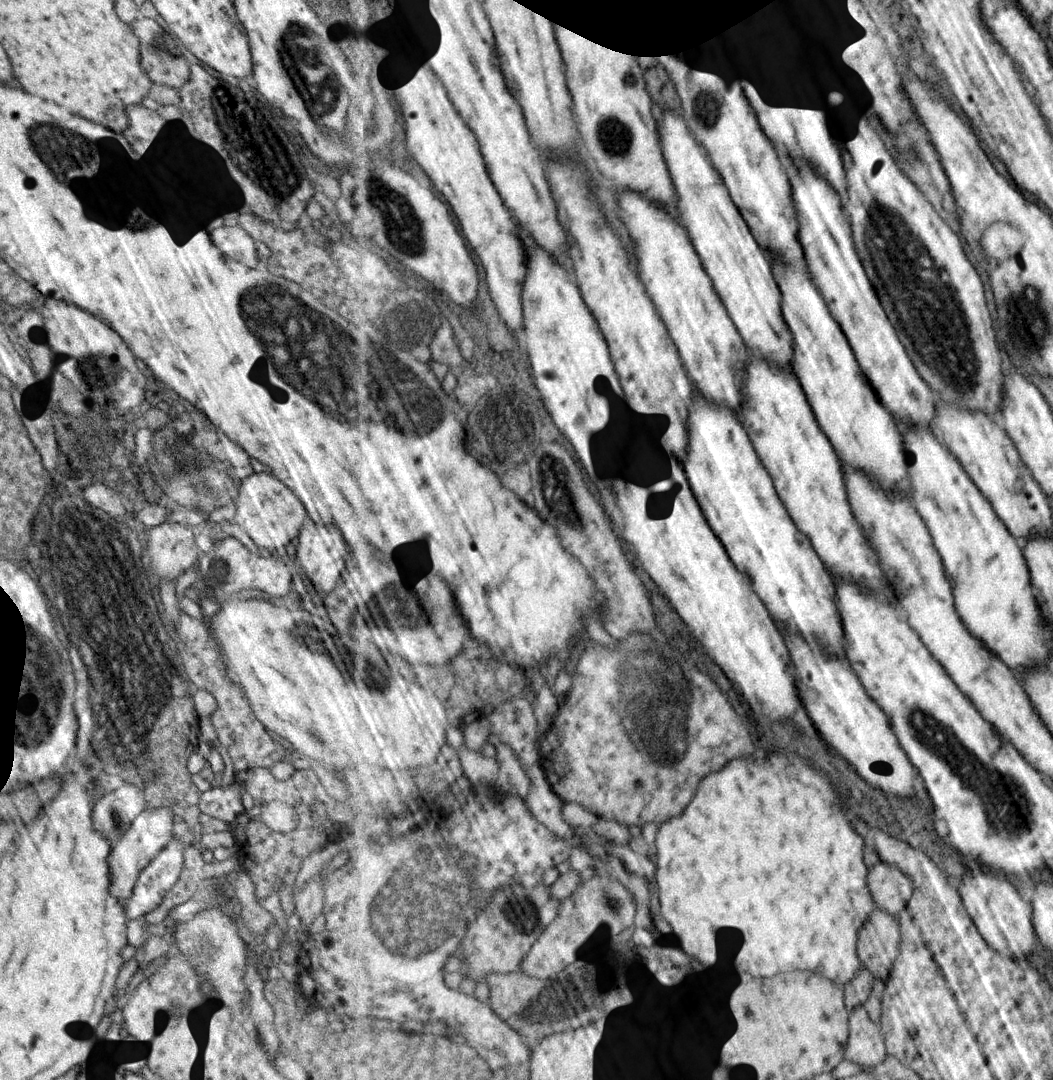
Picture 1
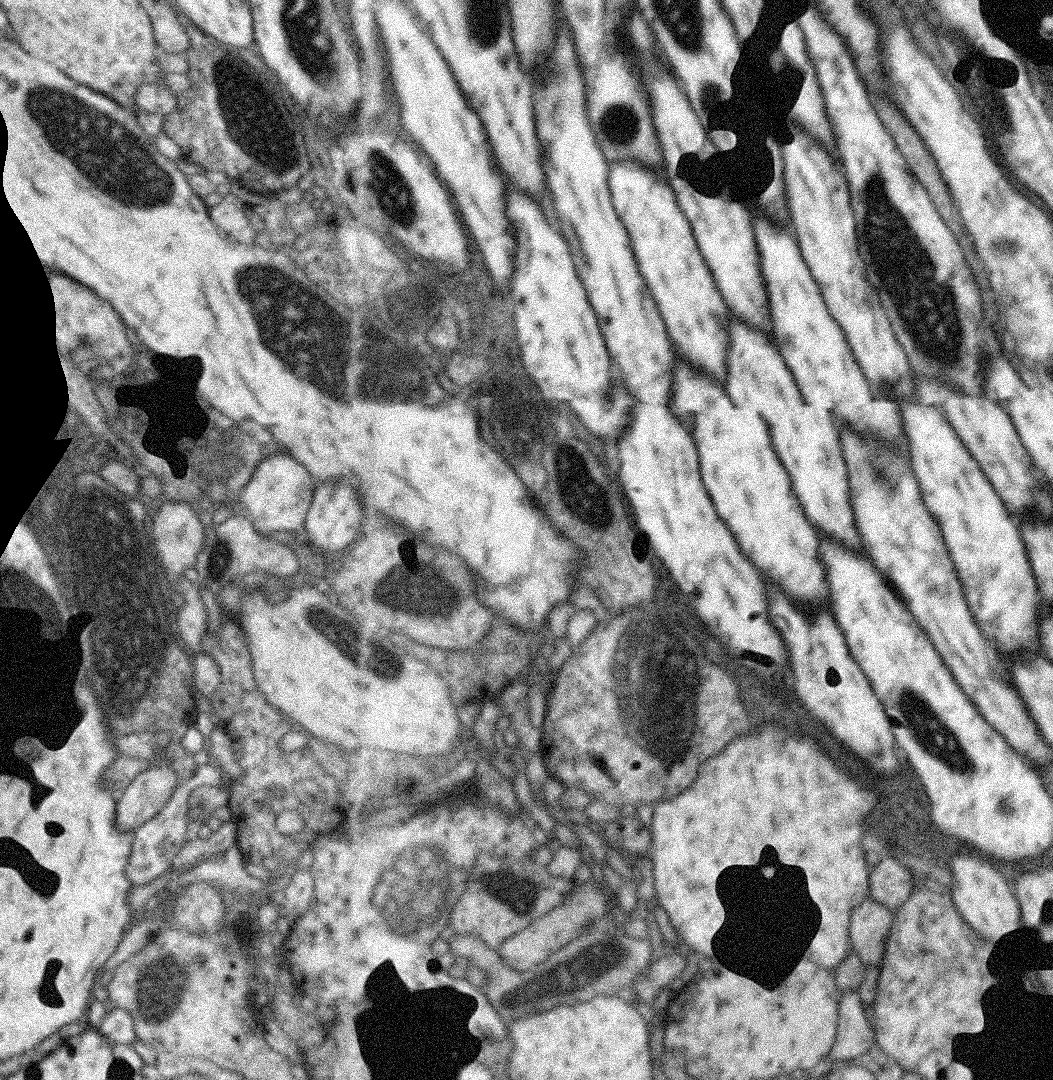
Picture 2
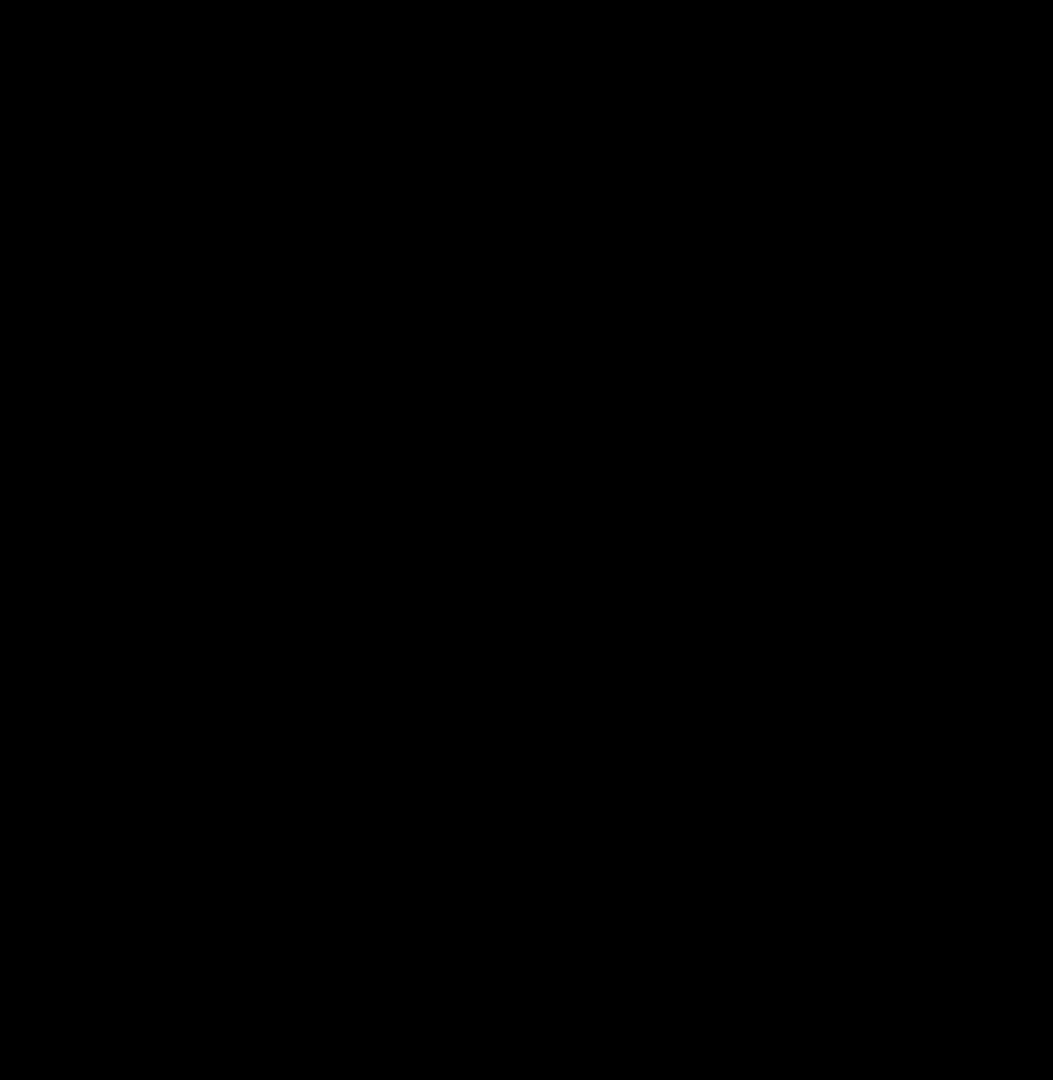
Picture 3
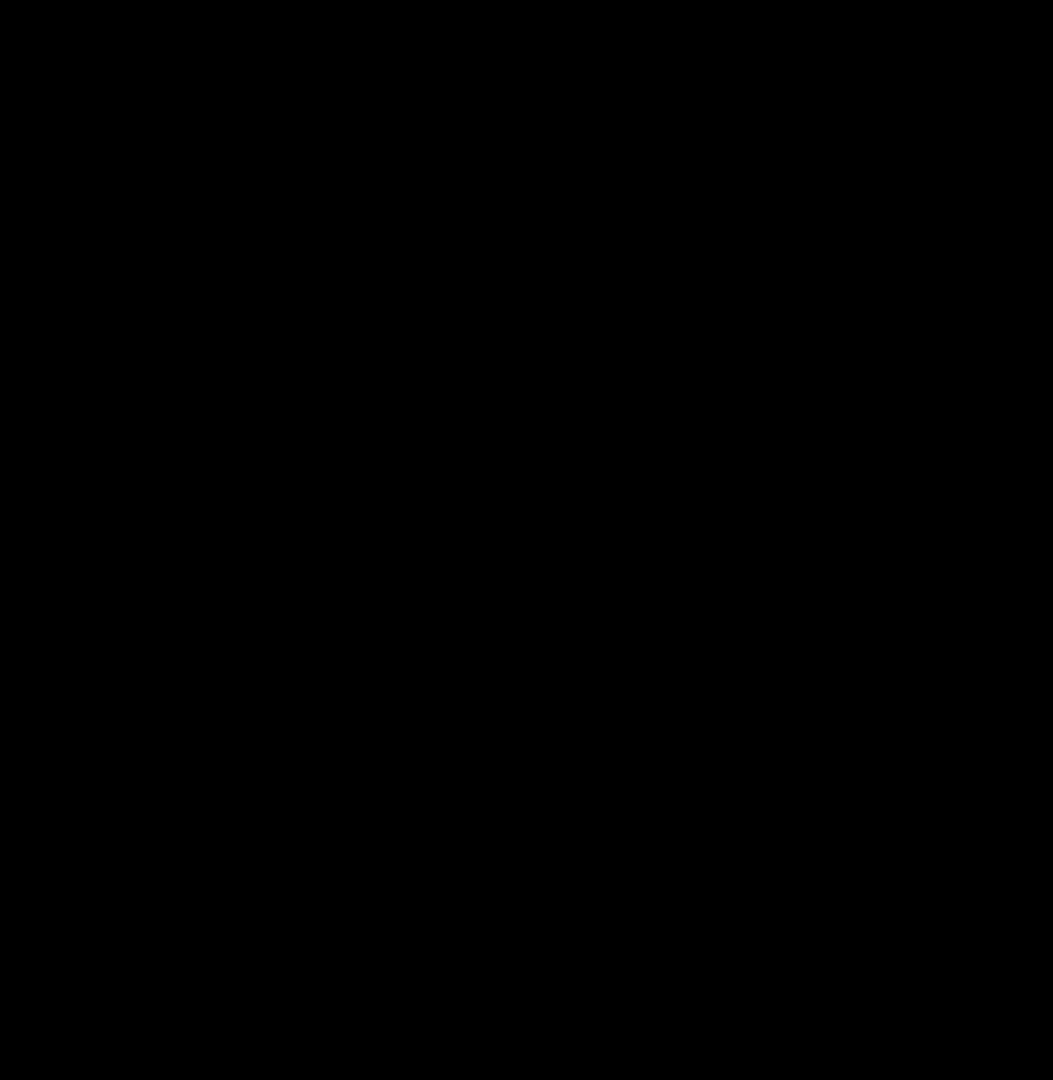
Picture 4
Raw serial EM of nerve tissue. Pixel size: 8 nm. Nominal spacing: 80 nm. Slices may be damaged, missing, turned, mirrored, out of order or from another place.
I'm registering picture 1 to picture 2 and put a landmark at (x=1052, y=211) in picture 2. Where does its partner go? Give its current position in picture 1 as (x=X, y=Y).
(x=1052, y=202)

